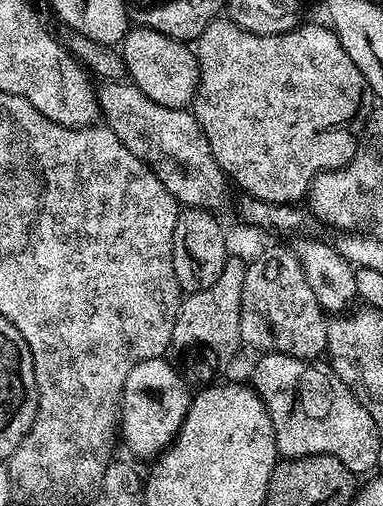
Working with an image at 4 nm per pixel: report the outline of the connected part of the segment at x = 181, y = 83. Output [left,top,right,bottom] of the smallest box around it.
[121,26,199,111]

